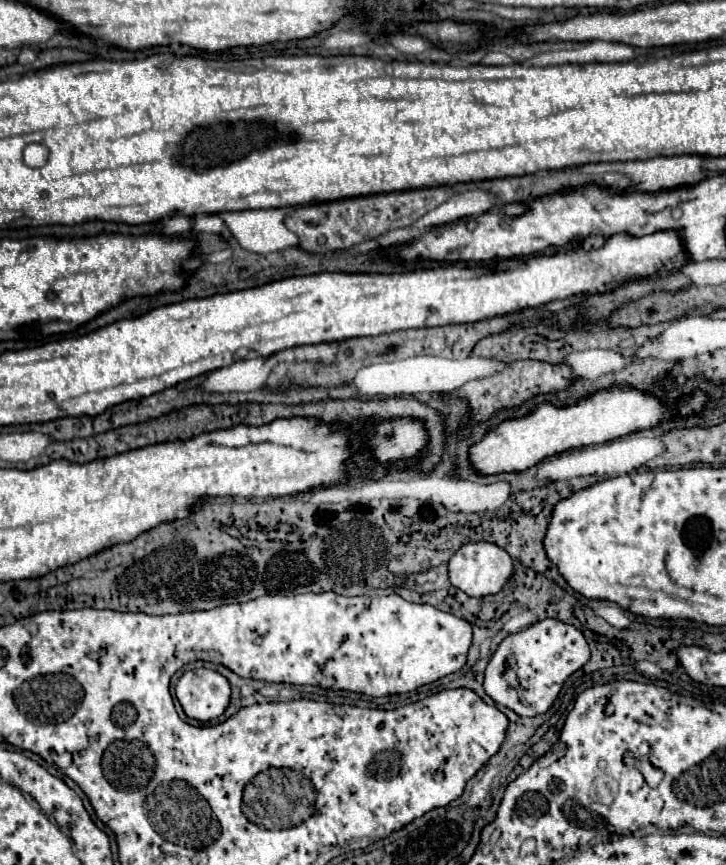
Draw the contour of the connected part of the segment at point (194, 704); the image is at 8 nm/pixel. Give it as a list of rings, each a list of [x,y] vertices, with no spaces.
[[[209,668],[187,670],[175,688],[177,700],[185,714],[199,722],[209,722],[225,712],[229,706],[231,688],[227,678]]]

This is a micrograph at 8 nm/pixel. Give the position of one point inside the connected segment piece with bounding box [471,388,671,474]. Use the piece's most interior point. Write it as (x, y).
(515, 445)

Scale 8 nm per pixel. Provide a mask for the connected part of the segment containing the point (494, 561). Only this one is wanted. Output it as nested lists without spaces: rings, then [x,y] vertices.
[[[469,542],[463,544],[463,548],[459,548],[455,552],[455,556],[451,556],[449,560],[449,580],[455,588],[463,590],[469,596],[489,596],[489,594],[497,594],[503,584],[509,580],[513,572],[513,560],[511,556],[499,548],[497,544],[491,542]]]

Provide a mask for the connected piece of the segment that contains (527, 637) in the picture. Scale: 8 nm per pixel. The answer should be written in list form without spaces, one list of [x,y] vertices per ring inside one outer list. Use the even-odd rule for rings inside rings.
[[[555,618],[535,622],[523,632],[507,636],[485,670],[485,692],[497,702],[511,708],[519,716],[545,714],[557,700],[565,680],[583,668],[591,658],[585,636],[571,624]],[[509,656],[515,656],[515,668],[509,666]]]

